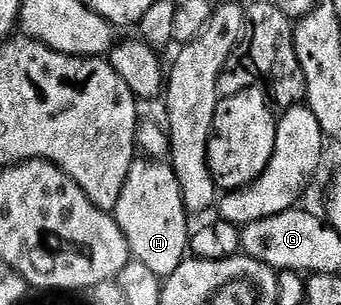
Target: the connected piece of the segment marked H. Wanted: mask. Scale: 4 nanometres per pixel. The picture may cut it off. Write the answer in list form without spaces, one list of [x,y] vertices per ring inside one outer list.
[[[136,159],[132,163],[132,167],[128,171],[128,179],[124,179],[124,191],[120,191],[120,200],[117,201],[112,216],[114,222],[120,227],[120,231],[124,231],[124,239],[130,248],[131,258],[133,258],[135,261],[146,264],[150,270],[156,271],[156,275],[158,277],[163,279],[170,277],[172,275],[172,271],[176,271],[176,267],[180,267],[180,263],[187,260],[188,250],[190,247],[190,234],[192,232],[192,224],[190,225],[190,220],[192,220],[192,217],[186,208],[186,204],[184,203],[184,195],[180,191],[180,179],[176,179],[176,171],[165,160]]]

